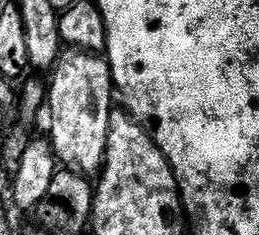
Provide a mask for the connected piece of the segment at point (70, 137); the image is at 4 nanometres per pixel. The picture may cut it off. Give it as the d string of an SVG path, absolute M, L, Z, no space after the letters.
M63 51L48 78L48 139L59 165L87 178L101 173L106 162L110 113L115 104L116 89L110 73L110 61L93 52Z

